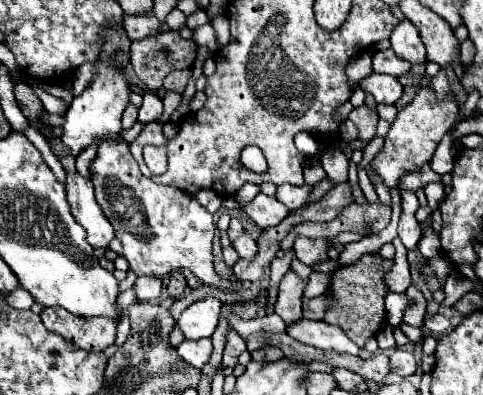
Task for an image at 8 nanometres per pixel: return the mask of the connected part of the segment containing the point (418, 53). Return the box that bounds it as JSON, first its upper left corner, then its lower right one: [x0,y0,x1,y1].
[390,19,426,65]

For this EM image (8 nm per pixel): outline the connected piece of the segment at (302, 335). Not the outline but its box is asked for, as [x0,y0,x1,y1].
[286,319,360,355]

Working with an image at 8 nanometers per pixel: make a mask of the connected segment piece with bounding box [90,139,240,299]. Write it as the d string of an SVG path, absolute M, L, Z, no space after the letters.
M110 139L98 147L98 155L96 155L94 163L90 165L90 181L94 183L98 205L102 207L106 219L112 223L116 237L124 245L124 257L128 259L130 269L134 269L138 275L152 273L158 277L164 277L176 269L190 269L202 283L212 285L212 287L222 287L226 293L230 293L230 297L240 299L240 291L232 283L218 279L218 275L212 267L212 239L216 233L212 215L198 203L198 199L194 195L188 195L186 191L176 189L176 187L156 185L148 177L144 177L142 171L138 169L138 163L134 161L126 141L114 143L114 139Z

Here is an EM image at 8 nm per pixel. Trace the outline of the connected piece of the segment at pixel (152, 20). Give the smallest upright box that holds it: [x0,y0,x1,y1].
[124,13,160,41]

